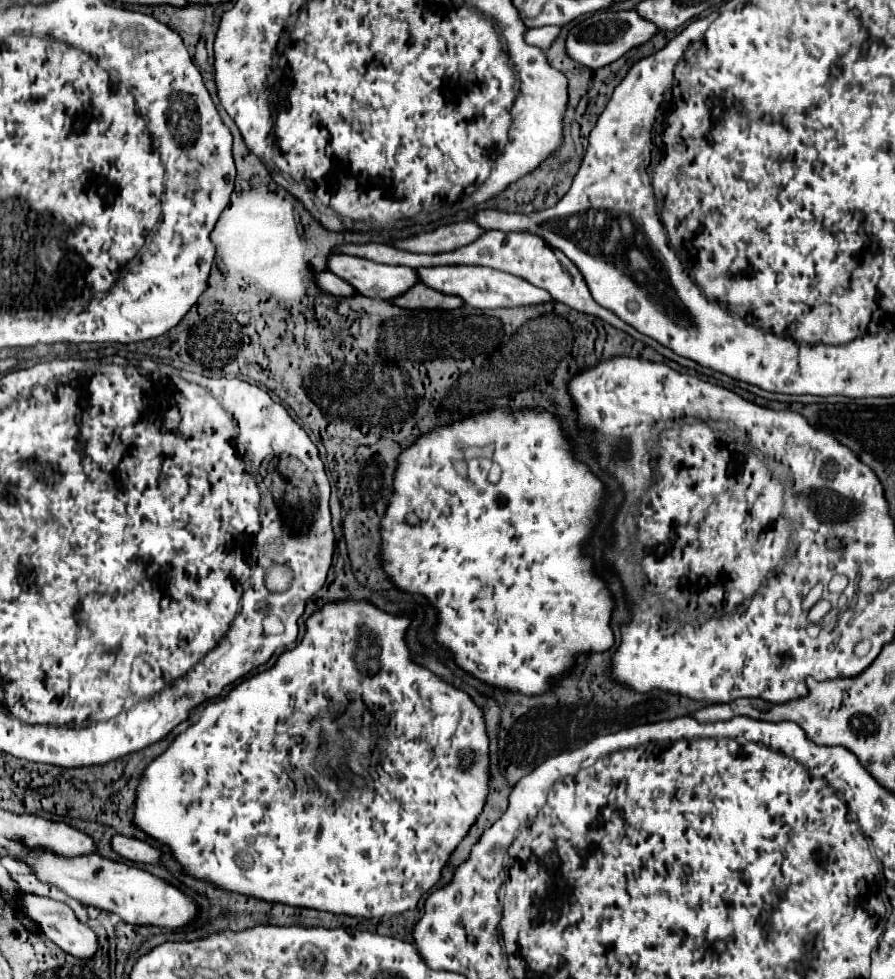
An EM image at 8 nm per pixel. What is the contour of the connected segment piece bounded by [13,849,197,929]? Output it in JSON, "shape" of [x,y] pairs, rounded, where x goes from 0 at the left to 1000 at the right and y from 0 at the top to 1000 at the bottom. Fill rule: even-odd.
{"shape":[[[26,867],[15,875],[30,884],[46,902],[68,908],[73,914],[91,920],[93,924],[124,931],[140,943],[198,949],[209,945],[220,935],[220,924],[213,920],[213,916],[180,900],[178,896],[140,882],[128,882],[111,873],[64,875],[64,871],[57,871],[57,867]]]}

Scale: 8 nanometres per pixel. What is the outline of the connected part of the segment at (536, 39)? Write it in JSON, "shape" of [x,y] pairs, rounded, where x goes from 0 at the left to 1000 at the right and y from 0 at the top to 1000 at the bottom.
{"shape":[[[600,28],[600,30],[589,30],[587,42],[602,50],[611,50],[622,36],[625,36],[625,28]]]}

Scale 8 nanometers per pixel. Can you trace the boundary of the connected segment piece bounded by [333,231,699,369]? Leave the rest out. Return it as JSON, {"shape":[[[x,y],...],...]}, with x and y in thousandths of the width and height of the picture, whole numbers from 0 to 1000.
{"shape":[[[542,236],[537,242],[533,242],[526,250],[513,252],[508,256],[499,256],[499,258],[488,258],[488,260],[470,260],[470,258],[457,258],[457,256],[448,256],[435,250],[421,250],[421,248],[381,248],[372,252],[374,258],[385,258],[385,260],[399,260],[399,263],[408,263],[408,265],[417,265],[419,269],[430,269],[430,271],[455,271],[455,273],[486,273],[486,271],[542,271],[555,277],[564,277],[578,283],[584,283],[587,287],[591,287],[593,291],[600,291],[604,295],[609,295],[611,299],[616,299],[616,303],[625,309],[636,312],[642,318],[651,318],[665,324],[672,324],[674,328],[678,328],[680,332],[703,340],[705,344],[709,344],[712,348],[718,348],[721,352],[730,354],[732,359],[736,359],[739,363],[743,363],[745,367],[763,373],[763,375],[772,375],[772,377],[781,377],[781,373],[777,369],[763,367],[756,361],[752,361],[750,356],[741,354],[739,350],[734,350],[732,346],[714,340],[712,336],[707,336],[705,332],[701,332],[698,328],[694,328],[687,320],[683,320],[680,316],[672,314],[669,309],[665,309],[665,305],[660,303],[654,285],[649,281],[649,277],[642,273],[640,267],[636,267],[625,254],[616,252],[611,246],[607,246],[602,240],[593,238],[593,236]]]}

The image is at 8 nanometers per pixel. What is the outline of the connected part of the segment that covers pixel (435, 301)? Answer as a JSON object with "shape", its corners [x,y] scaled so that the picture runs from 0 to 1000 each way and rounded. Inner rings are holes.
{"shape":[[[473,289],[461,291],[455,299],[437,305],[437,309],[453,314],[453,316],[508,316],[508,314],[517,312],[517,307],[513,303],[495,301],[491,297],[479,295]]]}

